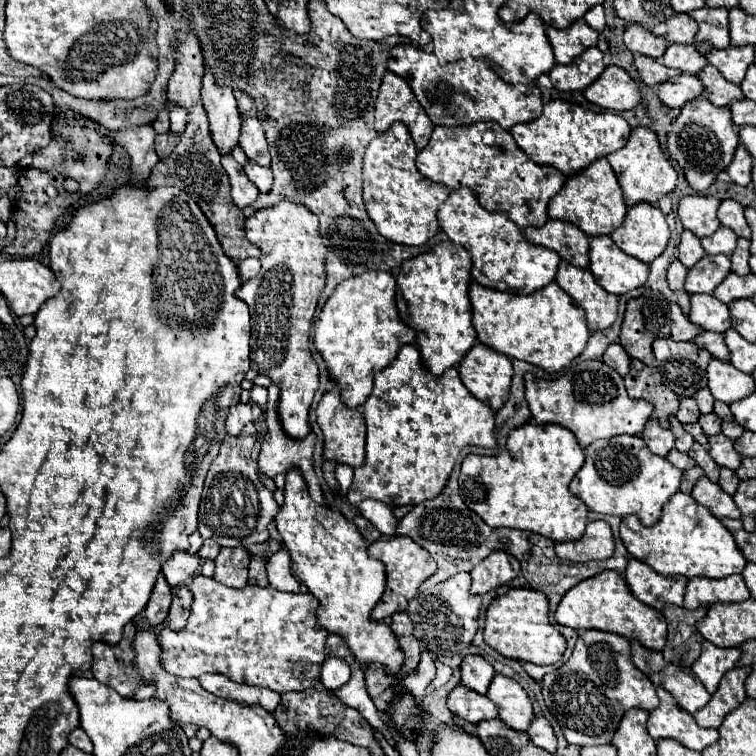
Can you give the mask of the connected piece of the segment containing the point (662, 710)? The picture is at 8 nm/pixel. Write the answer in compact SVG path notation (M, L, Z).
M657 687L657 695L661 703L649 713L647 721L647 729L653 739L675 739L695 751L703 751L719 739L717 729L699 727L693 715L681 709L669 691Z

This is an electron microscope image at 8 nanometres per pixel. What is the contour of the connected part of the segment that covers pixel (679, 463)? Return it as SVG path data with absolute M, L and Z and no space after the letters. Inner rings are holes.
M673 449L669 455L667 455L667 459L675 465L675 467L679 467L679 469L689 469L689 467L693 467L695 465L695 461L685 453L679 453L677 449Z

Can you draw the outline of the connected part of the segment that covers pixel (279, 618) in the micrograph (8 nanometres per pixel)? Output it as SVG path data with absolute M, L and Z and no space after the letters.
M195 575L189 583L193 593L191 617L183 631L171 631L163 627L159 631L159 641L163 647L163 663L165 669L177 677L201 677L207 673L221 673L233 677L237 683L247 685L261 685L269 687L277 693L287 691L305 691L319 681L323 657L325 657L325 641L327 631L317 627L317 607L319 601L311 593L283 593L273 587L261 585L247 585L243 589L225 587L213 577Z

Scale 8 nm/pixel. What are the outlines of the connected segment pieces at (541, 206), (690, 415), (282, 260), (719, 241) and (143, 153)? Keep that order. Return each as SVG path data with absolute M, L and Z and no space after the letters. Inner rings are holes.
M485 123L485 129L495 131L495 145L481 141L483 131L479 125L439 125L433 129L429 145L417 155L417 169L431 181L445 183L451 189L469 187L477 193L481 207L487 211L505 211L521 229L527 225L543 225L547 217L549 199L561 189L565 175L551 165L533 163L513 141L511 133L499 123ZM509 141L513 149L509 149Z
M683 397L681 399L681 407L679 407L679 413L677 413L677 419L685 425L685 423L695 423L699 419L699 407L697 407L697 401L695 399L689 399L689 397Z
M281 197L281 201L277 201L271 207L257 209L251 217L247 217L245 231L249 241L261 247L259 259L263 263L261 273L255 279L245 281L241 289L237 289L237 297L243 299L251 309L251 369L271 377L271 381L281 389L281 399L279 399L281 425L285 433L289 433L289 437L301 439L309 433L307 415L319 385L319 367L309 349L309 331L311 331L319 295L327 281L325 259L329 249L323 245L323 239L319 233L319 219L313 213L309 213L305 205L291 201L289 197Z
M719 227L713 235L703 237L701 245L703 245L703 249L709 255L717 255L717 253L731 255L733 249L735 249L735 245L737 245L737 235L731 229L727 229L727 227Z
M151 123L119 129L119 131L107 131L107 137L113 139L113 143L119 143L129 155L131 155L131 171L133 181L145 181L152 168L160 161L154 150L157 131Z

